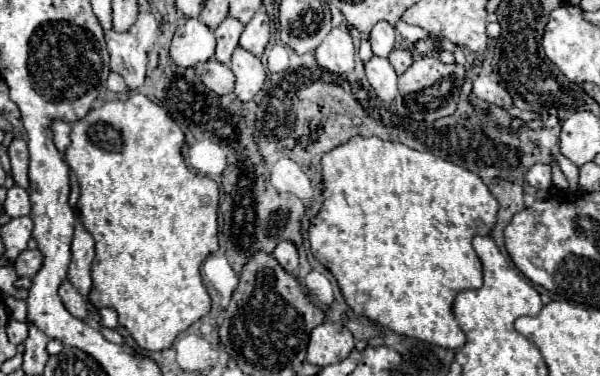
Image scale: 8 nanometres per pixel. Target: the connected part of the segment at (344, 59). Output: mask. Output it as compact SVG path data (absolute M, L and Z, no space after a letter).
M332 29L314 51L314 57L330 73L350 73L354 69L354 45L348 29Z

